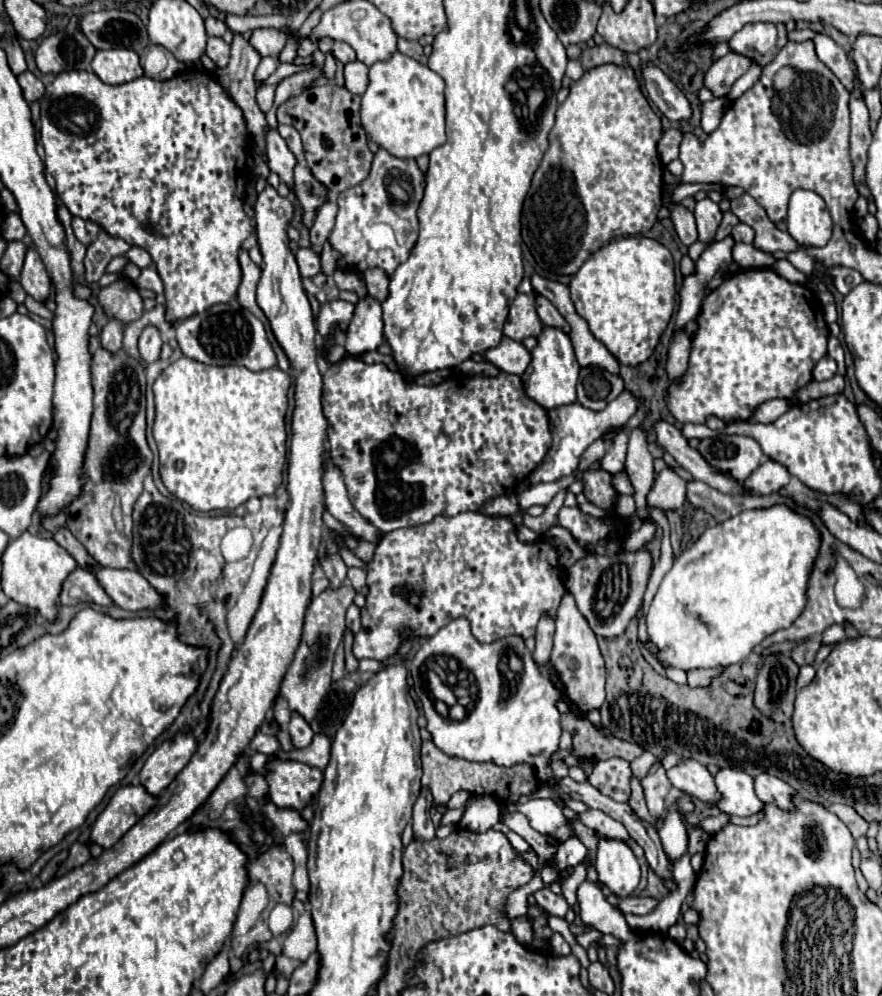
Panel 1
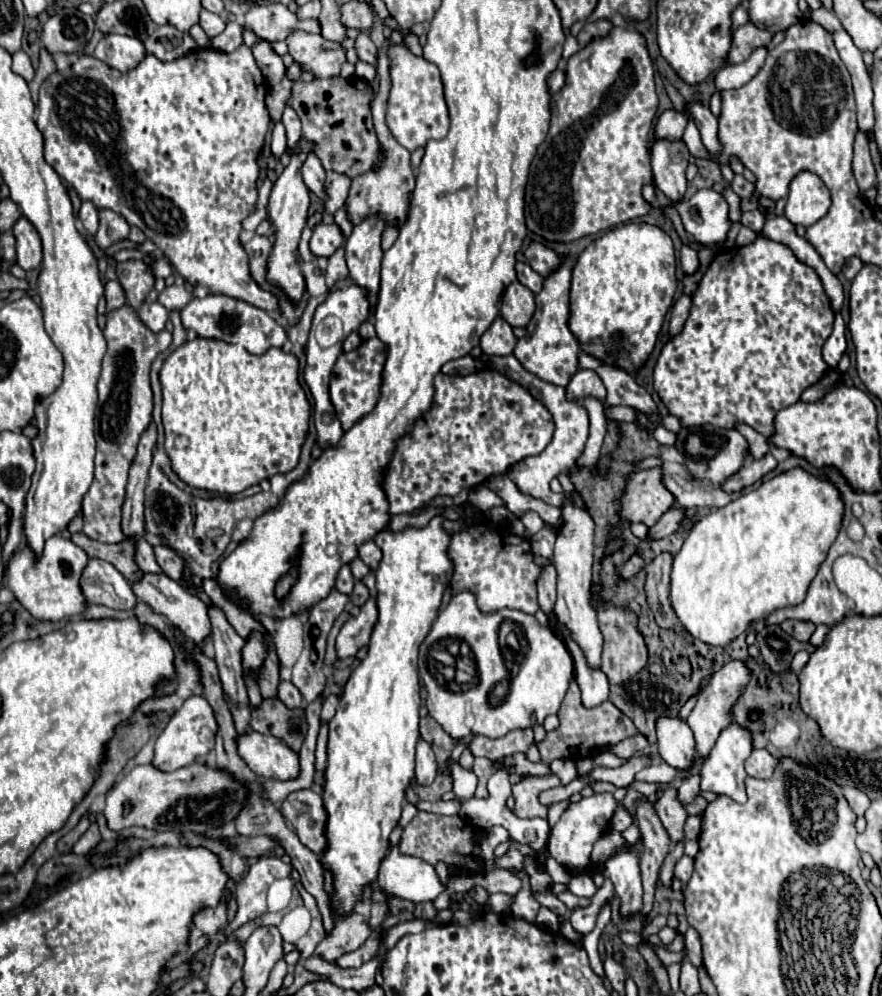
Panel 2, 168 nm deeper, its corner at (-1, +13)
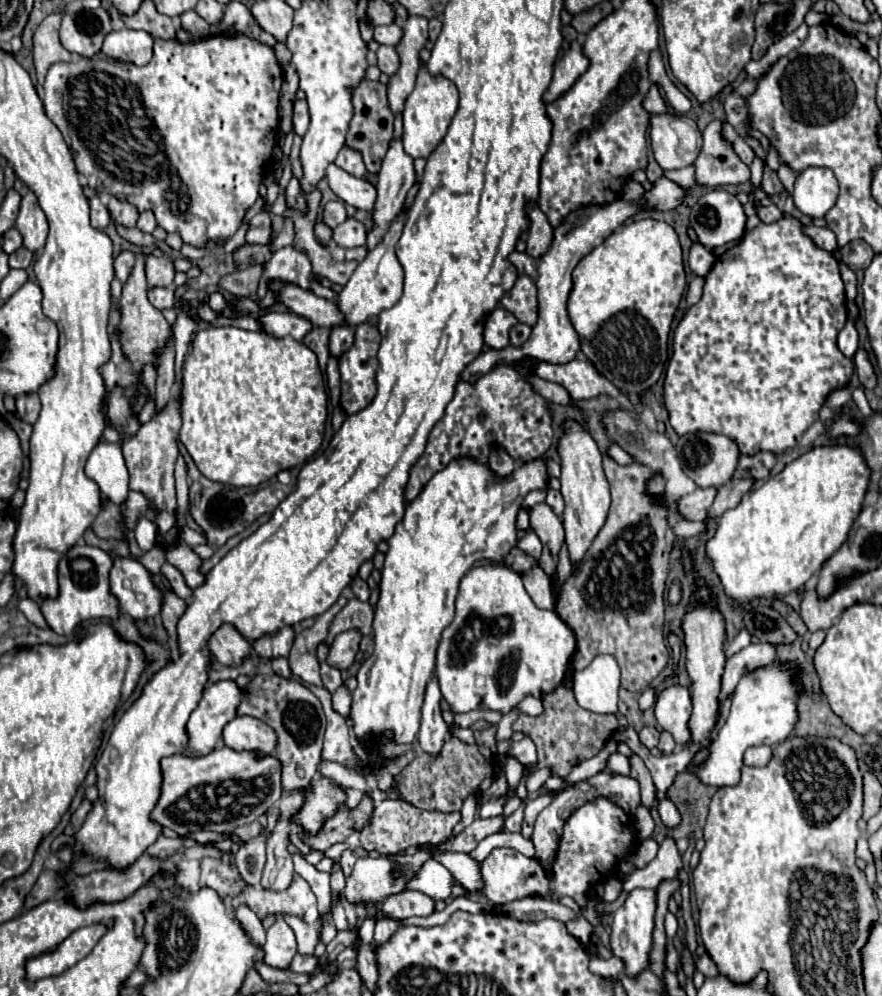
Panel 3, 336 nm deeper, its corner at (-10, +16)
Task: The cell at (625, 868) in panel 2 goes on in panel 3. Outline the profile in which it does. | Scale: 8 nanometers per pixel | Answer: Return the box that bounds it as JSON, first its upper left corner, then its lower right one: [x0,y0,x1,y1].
[610,888,656,976]

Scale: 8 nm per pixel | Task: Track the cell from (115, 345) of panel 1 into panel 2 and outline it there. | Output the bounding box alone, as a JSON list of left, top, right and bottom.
[105,279,125,311]

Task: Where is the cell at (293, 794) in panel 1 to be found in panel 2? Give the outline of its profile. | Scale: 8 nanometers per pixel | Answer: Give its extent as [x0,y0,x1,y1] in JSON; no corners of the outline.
[235,731,299,779]

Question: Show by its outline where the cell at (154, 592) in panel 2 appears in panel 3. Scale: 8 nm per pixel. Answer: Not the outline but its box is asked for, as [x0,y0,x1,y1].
[208,624,252,666]

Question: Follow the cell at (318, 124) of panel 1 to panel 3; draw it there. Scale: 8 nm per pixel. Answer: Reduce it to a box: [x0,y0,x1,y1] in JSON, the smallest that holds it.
[346,80,394,172]

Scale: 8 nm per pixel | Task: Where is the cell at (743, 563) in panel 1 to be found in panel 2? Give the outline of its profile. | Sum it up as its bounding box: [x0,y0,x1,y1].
[671,467,845,645]

